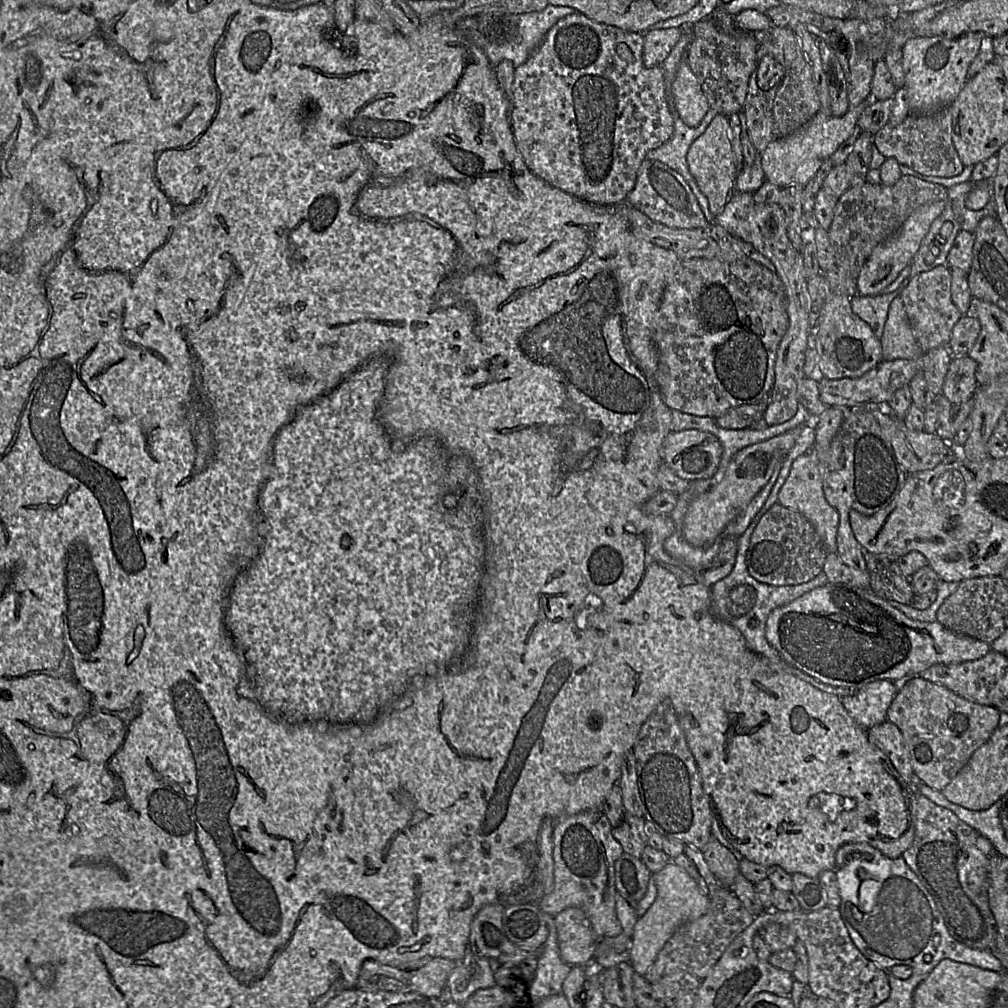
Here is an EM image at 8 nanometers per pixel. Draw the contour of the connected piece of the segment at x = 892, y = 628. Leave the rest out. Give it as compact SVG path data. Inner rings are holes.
M826 583L772 611L766 622L765 636L788 664L824 684L848 688L860 688L878 680L890 680L899 686L933 665L974 661L991 651L990 644L957 634L938 621L910 619L888 601L875 595L870 588L843 583Z

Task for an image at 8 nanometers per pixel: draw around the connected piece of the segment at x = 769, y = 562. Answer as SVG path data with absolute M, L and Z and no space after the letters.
M776 503L761 517L751 535L746 565L749 574L759 582L773 586L797 585L823 571L828 553L805 516Z

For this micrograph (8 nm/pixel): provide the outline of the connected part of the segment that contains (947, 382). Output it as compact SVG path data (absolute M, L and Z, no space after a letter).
M969 355L953 357L950 362L949 369L944 380L941 393L952 404L962 403L970 398L973 399L973 394L975 393L978 387L978 383L975 377L976 370L977 370L977 363Z

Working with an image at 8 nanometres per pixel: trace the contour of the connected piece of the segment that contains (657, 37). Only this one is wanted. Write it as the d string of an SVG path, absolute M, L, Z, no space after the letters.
M682 28L654 29L643 35L643 64L647 68L661 66L682 34Z

